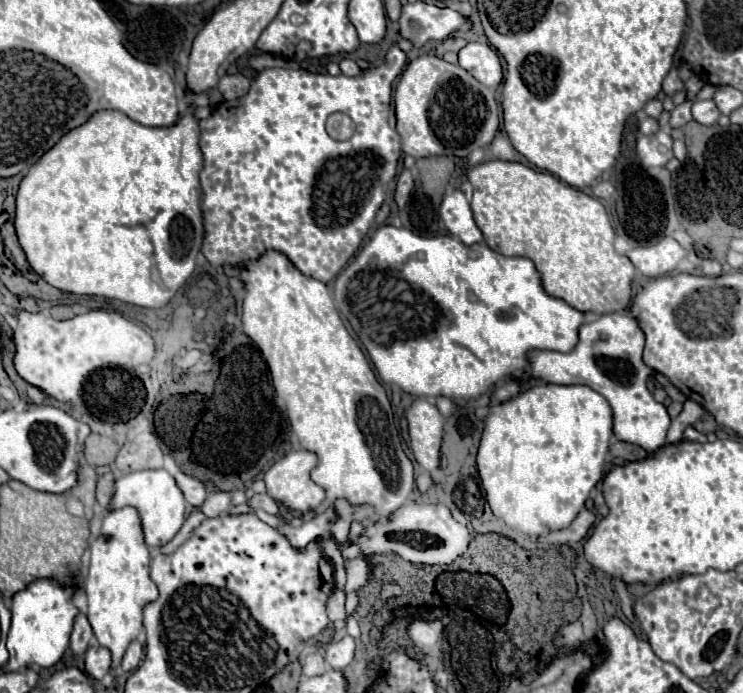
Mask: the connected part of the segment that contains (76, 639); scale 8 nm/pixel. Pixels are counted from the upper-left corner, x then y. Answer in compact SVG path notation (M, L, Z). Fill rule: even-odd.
M79 613L73 621L73 631L71 631L71 649L75 653L75 657L83 655L87 651L87 645L93 637L93 629L87 621L87 615L85 613Z

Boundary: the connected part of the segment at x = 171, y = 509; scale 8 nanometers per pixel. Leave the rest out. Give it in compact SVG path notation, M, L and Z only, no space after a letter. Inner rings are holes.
M165 469L135 471L129 475L119 475L115 479L115 497L111 507L125 507L125 505L133 505L139 511L145 543L149 547L161 547L169 543L183 527L187 517L187 501L183 497L183 491L179 489L179 485L175 485L175 477L169 475Z

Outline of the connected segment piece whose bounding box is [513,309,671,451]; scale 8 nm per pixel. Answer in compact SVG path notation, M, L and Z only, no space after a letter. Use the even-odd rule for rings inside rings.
M625 311L601 315L579 327L579 341L569 353L557 351L529 351L527 369L513 379L527 383L541 379L557 385L589 385L601 393L613 409L613 433L619 441L627 441L643 447L645 451L657 451L665 445L665 433L671 425L671 417L665 405L657 403L649 389L647 379L653 373L641 359L645 347L645 333L639 321ZM599 335L607 335L607 341L599 341Z

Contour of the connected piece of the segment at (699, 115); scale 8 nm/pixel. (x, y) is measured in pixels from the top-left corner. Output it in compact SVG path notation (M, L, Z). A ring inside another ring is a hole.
M693 101L693 119L703 125L715 125L719 119L719 109L715 101Z

